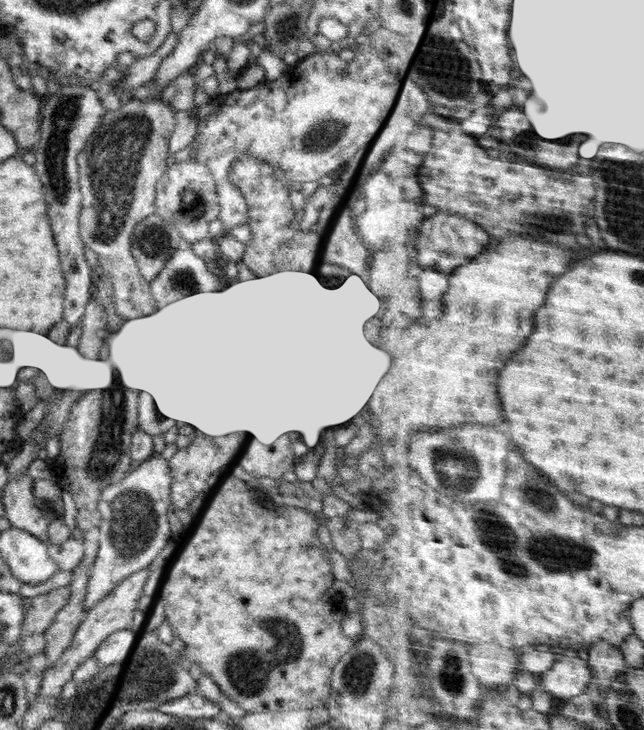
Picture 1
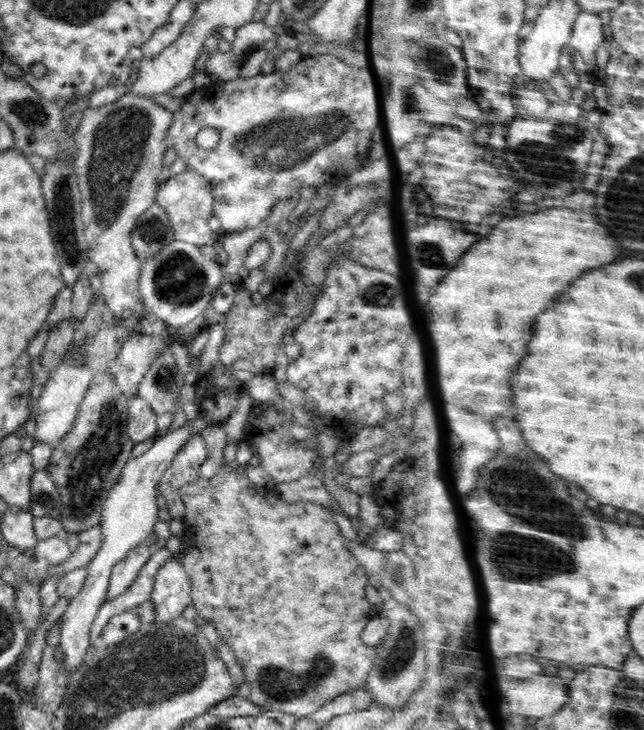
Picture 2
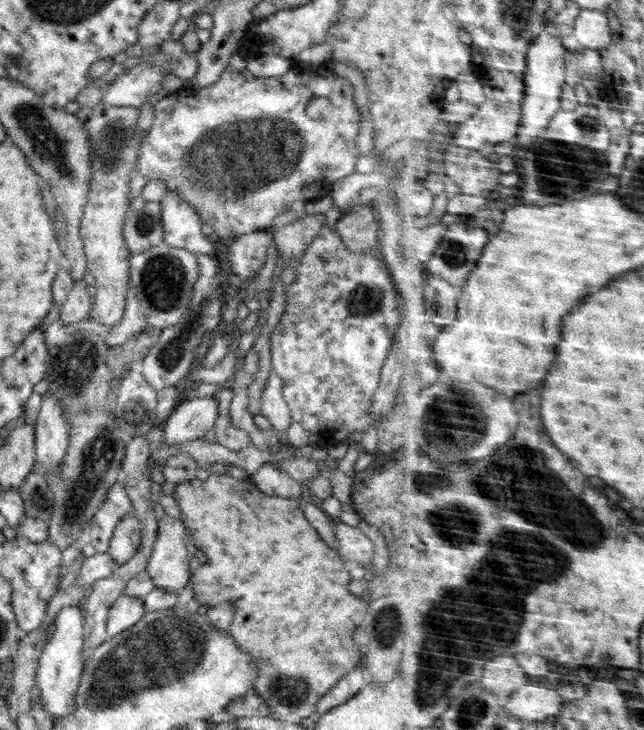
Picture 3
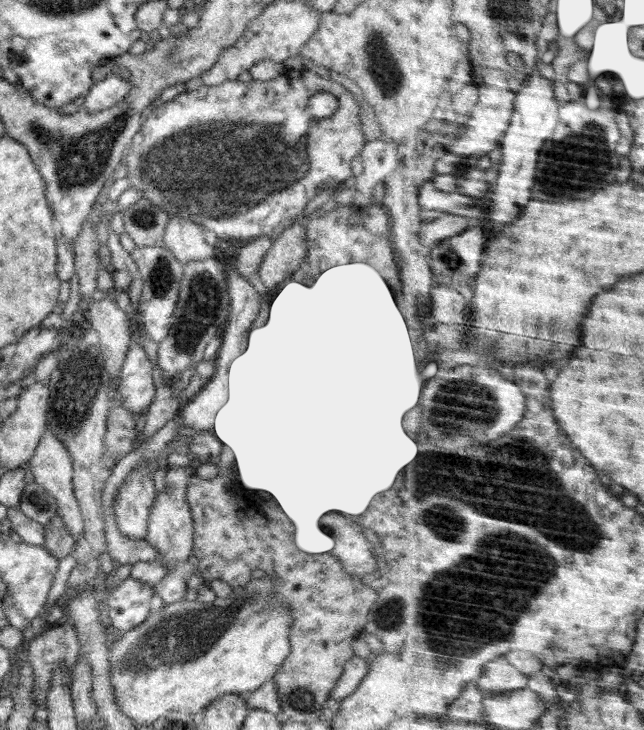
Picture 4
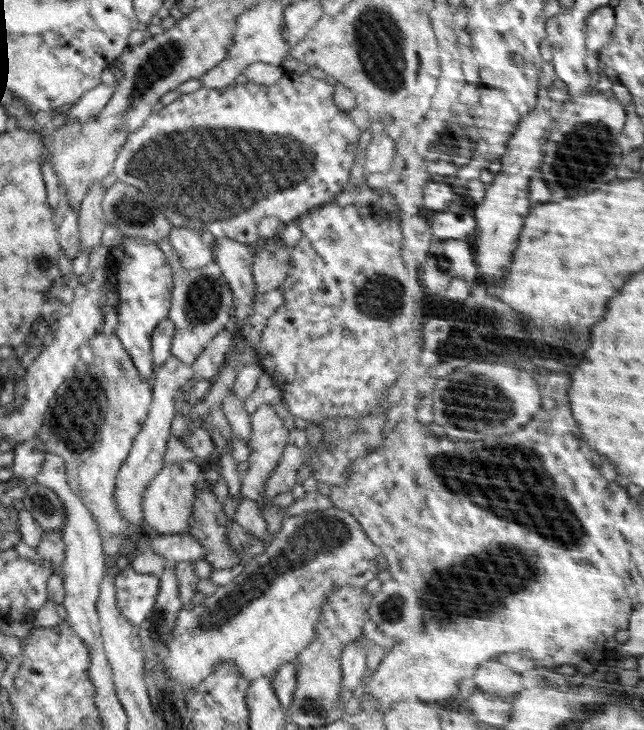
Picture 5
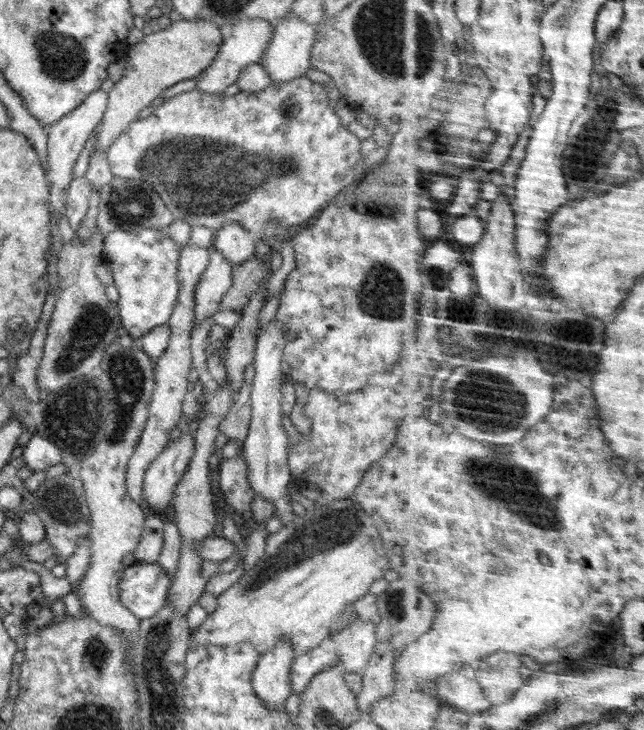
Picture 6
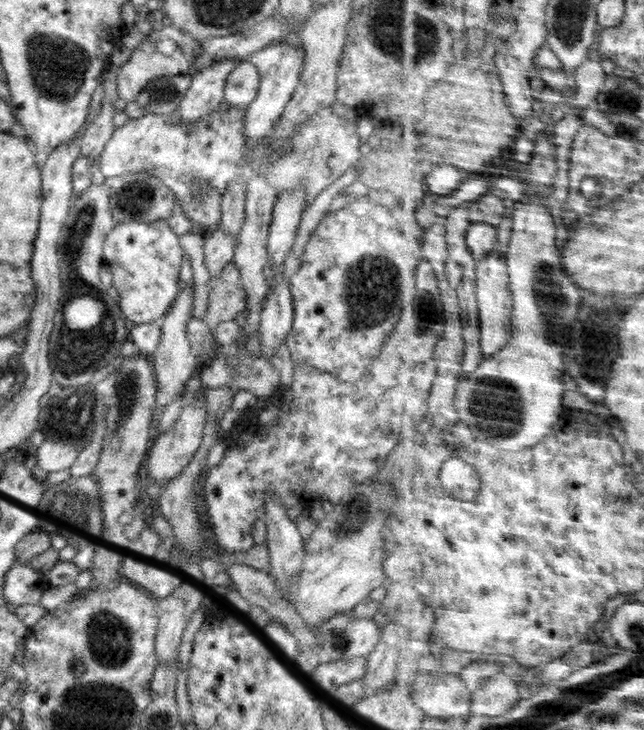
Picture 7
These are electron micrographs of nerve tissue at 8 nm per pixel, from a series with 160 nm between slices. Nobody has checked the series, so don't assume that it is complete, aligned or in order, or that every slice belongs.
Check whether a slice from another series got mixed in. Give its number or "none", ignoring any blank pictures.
none

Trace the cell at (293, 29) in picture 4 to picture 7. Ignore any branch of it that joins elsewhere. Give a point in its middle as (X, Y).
(207, 91)

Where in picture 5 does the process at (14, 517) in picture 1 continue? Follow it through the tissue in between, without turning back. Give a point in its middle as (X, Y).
(83, 321)

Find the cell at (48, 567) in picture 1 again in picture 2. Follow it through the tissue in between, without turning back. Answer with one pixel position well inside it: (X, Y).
(18, 525)

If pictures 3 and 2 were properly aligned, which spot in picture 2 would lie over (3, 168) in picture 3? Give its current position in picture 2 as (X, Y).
(9, 167)

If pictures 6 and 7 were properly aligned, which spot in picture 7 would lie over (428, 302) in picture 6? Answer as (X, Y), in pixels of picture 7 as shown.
(426, 306)

